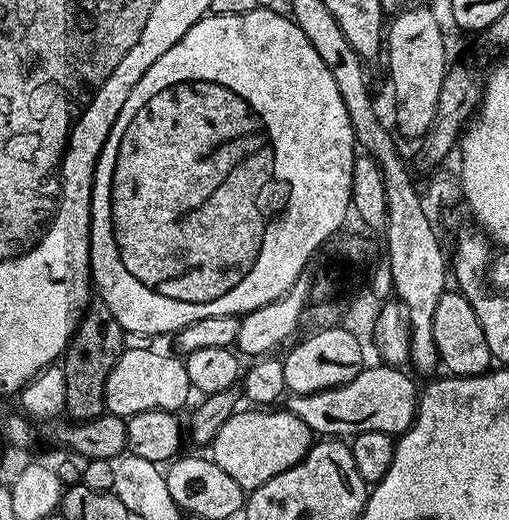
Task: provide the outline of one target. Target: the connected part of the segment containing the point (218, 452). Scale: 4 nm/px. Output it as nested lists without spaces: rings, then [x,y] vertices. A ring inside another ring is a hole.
[[[237,410],[217,430],[217,438],[209,445],[210,459],[215,461],[237,486],[244,490],[259,488],[269,478],[281,474],[281,470],[289,470],[289,466],[297,466],[307,456],[313,443],[313,434],[301,418],[286,410]]]

